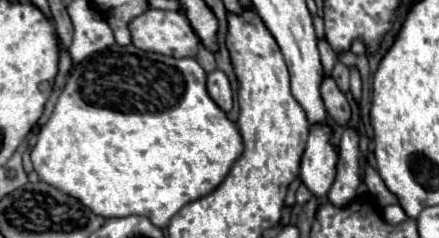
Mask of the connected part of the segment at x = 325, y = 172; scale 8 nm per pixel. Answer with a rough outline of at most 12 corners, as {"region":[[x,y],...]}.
{"region":[[310,127],[300,181],[326,197],[336,179],[338,155],[330,127]]}

